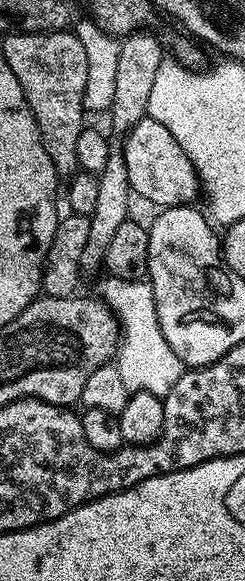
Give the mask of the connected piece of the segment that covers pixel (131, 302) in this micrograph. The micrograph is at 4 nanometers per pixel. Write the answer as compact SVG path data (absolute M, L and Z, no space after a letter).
M105 275L103 279L99 295L116 315L122 329L120 347L114 357L122 382L130 394L146 392L161 398L167 396L174 383L185 372L186 366L178 358L178 354L170 350L170 342L162 338L162 326L158 326L158 310L154 306L151 284L144 278L127 280Z

